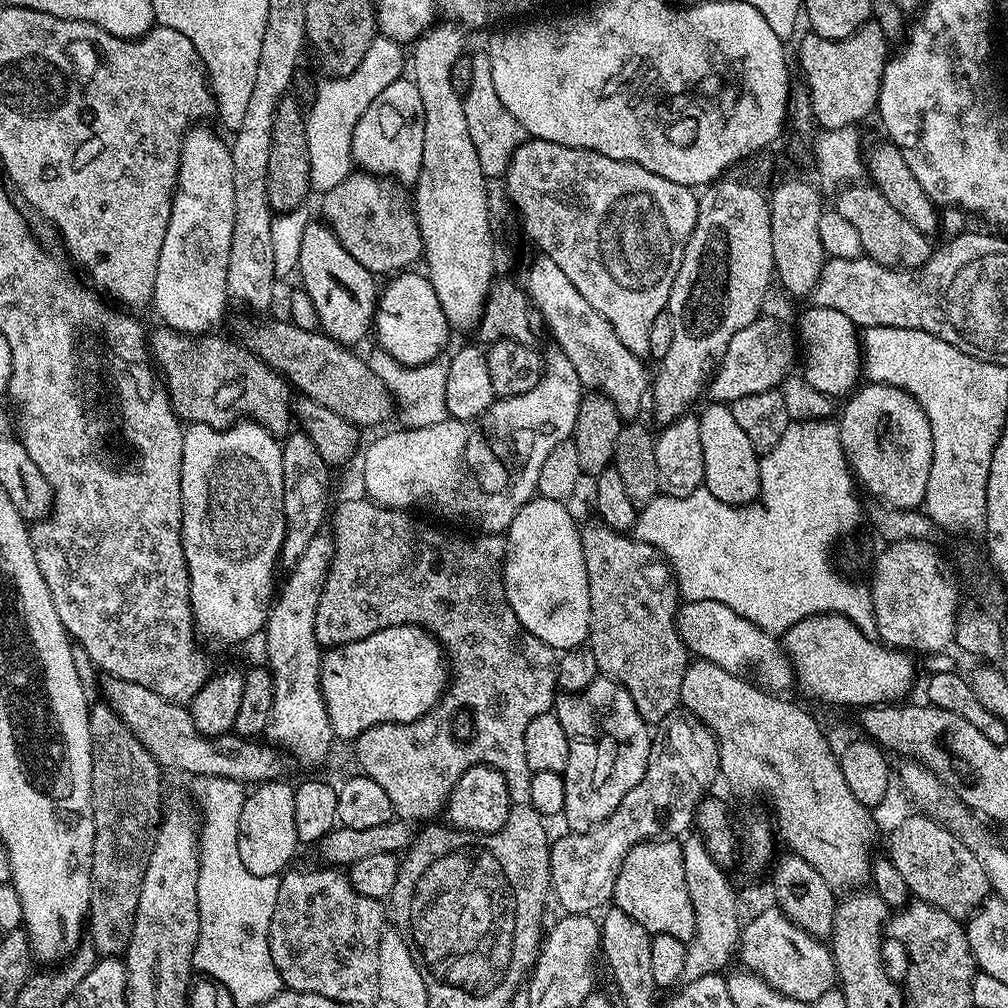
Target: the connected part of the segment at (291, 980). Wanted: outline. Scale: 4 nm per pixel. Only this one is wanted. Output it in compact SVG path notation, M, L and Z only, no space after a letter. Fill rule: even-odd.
M339 867L320 868L317 872L292 872L288 870L280 876L280 885L278 886L278 902L274 906L274 918L270 922L270 952L274 958L274 966L278 966L280 971L280 979L285 989L293 992L313 992L319 996L325 996L330 1000L338 1000L341 1002L350 999L356 1000L363 994L364 988L370 994L377 991L379 982L379 948L380 943L386 936L384 931L384 904L376 900L372 896L363 896L347 875L344 876L339 872Z

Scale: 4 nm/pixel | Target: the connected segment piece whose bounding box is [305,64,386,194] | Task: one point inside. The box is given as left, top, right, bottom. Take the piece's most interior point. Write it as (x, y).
(330, 121)

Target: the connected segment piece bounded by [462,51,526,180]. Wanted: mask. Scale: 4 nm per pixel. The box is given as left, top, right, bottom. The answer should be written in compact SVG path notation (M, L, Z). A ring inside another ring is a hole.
M474 52L474 77L471 88L462 98L464 113L466 114L467 128L470 130L471 142L478 154L478 162L485 179L501 179L507 172L508 160L514 149L523 143L526 138L524 127L508 110L498 92L494 90L491 53Z

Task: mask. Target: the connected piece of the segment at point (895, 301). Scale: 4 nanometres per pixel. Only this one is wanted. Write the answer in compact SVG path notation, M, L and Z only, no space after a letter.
M871 258L825 259L820 279L814 285L814 304L819 308L833 308L846 314L850 322L866 328L915 328L918 312L908 308L912 296L913 273L906 268L889 268Z

